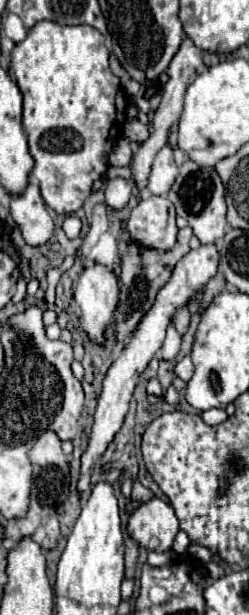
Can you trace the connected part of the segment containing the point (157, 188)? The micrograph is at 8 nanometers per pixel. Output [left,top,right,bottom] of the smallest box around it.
[147,146,179,196]

